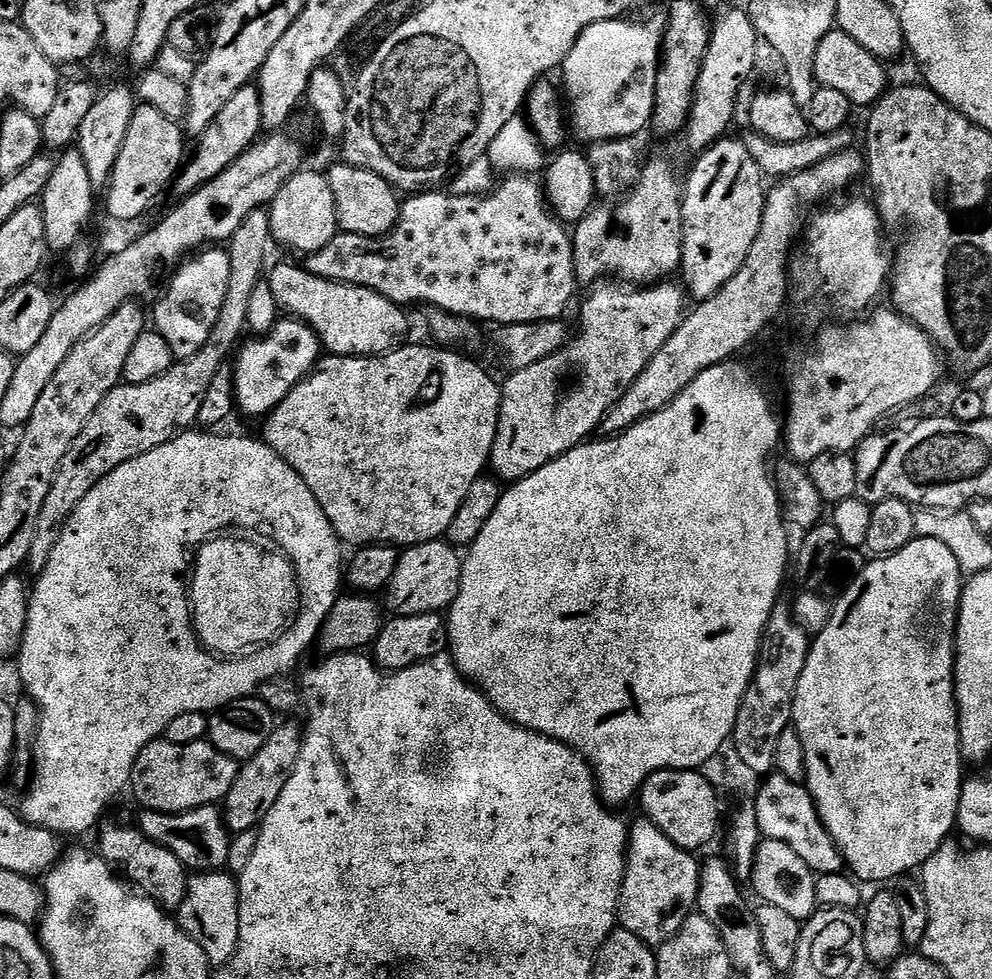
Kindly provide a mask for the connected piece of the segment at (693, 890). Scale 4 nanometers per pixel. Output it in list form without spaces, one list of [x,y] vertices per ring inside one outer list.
[[[639,819],[631,821],[628,829],[628,854],[624,857],[624,881],[620,887],[618,924],[630,934],[634,934],[634,938],[656,950],[674,934],[678,934],[682,922],[686,922],[686,918],[693,915],[700,889],[701,861],[685,848],[670,842],[670,838],[666,838],[666,834],[662,834],[662,830],[658,830],[652,820]]]

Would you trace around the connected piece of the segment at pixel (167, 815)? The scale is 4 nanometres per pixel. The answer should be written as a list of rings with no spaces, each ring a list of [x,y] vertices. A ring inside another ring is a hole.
[[[207,804],[189,812],[141,811],[138,827],[145,836],[178,858],[193,873],[218,872],[228,863],[232,836],[224,823],[223,811],[217,805]]]

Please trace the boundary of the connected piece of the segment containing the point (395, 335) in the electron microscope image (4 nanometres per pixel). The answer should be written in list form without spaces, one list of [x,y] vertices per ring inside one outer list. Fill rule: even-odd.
[[[280,264],[276,272],[269,271],[266,279],[270,290],[274,290],[278,306],[295,319],[308,323],[316,329],[316,335],[322,338],[322,344],[332,354],[383,354],[391,352],[401,343],[408,332],[404,321],[405,309],[390,302],[385,296],[379,296],[374,290],[360,288],[357,284],[339,284],[336,280],[323,280],[296,264]]]

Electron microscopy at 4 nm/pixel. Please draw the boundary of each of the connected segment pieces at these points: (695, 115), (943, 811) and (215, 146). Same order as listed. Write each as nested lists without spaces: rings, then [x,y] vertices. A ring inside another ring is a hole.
[[[720,8],[711,21],[708,45],[700,62],[700,73],[696,78],[696,88],[692,92],[692,108],[688,111],[686,133],[688,140],[703,150],[719,140],[729,130],[736,116],[736,99],[748,80],[748,75],[756,68],[756,44],[758,37],[747,11],[740,8]]]
[[[930,537],[913,538],[902,550],[888,556],[872,558],[872,561],[852,580],[852,585],[835,601],[830,622],[811,641],[806,666],[798,678],[798,686],[792,703],[792,724],[802,738],[802,750],[806,750],[806,787],[816,804],[818,814],[834,838],[836,848],[842,854],[847,871],[857,881],[895,881],[907,877],[938,850],[953,835],[960,801],[960,715],[956,713],[956,623],[960,617],[960,595],[964,593],[966,580],[958,566],[958,559],[948,546]]]
[[[249,86],[238,90],[226,106],[222,106],[218,118],[206,126],[206,130],[195,141],[196,153],[187,157],[186,163],[181,167],[175,181],[177,197],[183,198],[189,196],[191,192],[197,192],[206,182],[210,182],[226,166],[230,166],[243,152],[251,148],[257,140],[261,139],[264,119],[262,118],[262,98],[260,89],[256,86]]]

